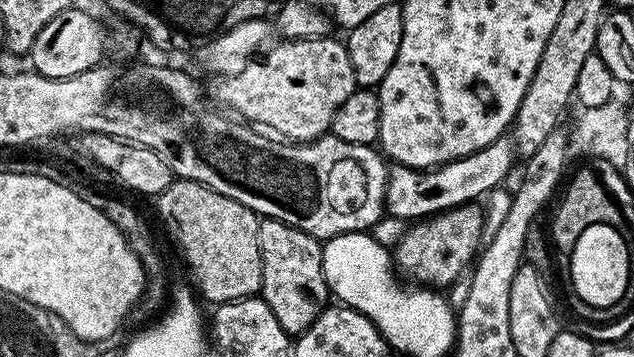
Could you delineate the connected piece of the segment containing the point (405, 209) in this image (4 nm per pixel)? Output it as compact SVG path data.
M510 135L498 136L489 146L468 156L458 156L436 168L410 168L392 163L387 169L386 211L404 222L418 222L439 212L448 212L462 204L479 202L487 193L500 187L517 161L515 145Z

